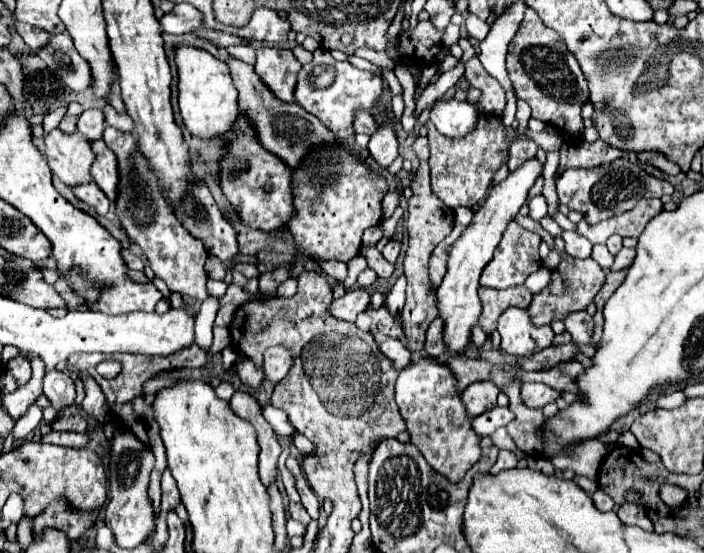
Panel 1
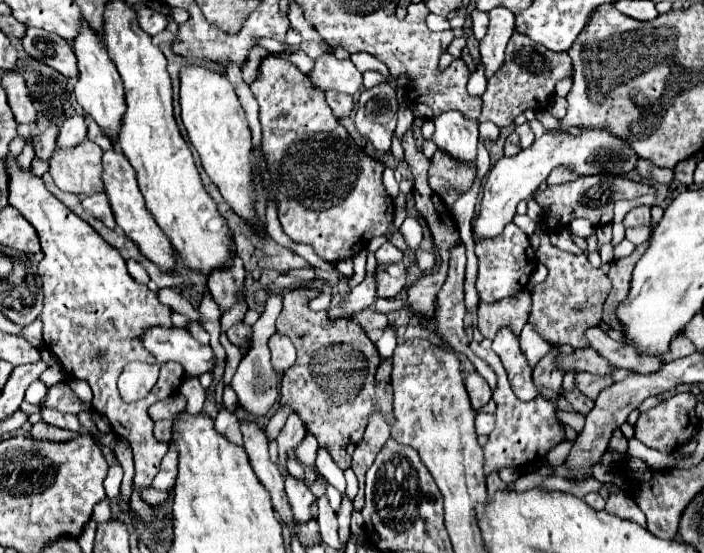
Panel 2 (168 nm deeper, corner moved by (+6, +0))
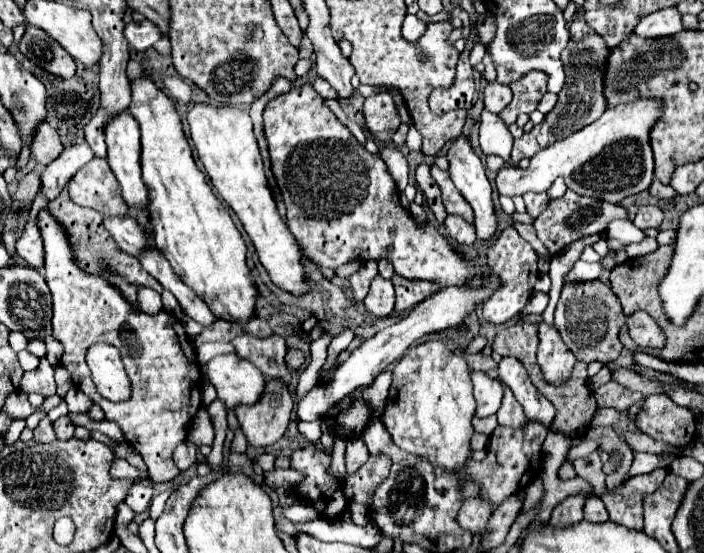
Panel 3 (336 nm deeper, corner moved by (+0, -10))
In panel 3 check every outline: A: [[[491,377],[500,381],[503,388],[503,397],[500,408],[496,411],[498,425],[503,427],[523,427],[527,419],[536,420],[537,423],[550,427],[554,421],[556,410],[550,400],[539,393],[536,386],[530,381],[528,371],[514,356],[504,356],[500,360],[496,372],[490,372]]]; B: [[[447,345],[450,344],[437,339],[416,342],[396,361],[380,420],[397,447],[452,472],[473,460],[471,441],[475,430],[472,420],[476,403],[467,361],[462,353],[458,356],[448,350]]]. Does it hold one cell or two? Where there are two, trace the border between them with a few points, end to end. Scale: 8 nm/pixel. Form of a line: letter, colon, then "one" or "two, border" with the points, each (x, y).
A: two, border (496, 372), (509, 387), (527, 418)
B: one

